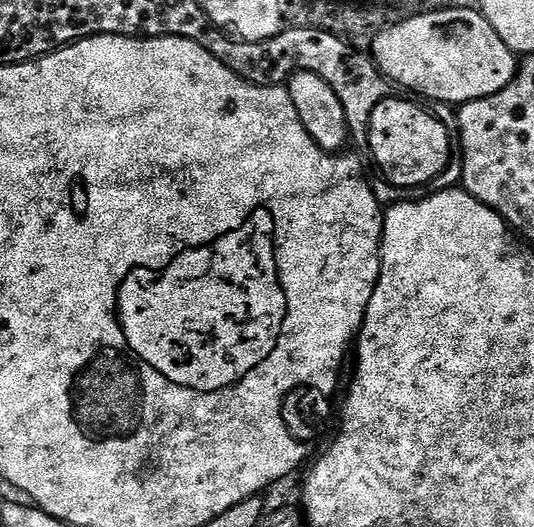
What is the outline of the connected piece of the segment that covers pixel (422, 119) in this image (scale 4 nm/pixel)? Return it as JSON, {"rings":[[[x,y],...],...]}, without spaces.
{"rings":[[[389,96],[379,102],[369,118],[366,135],[381,177],[399,188],[429,185],[451,163],[450,130],[431,111],[426,112],[408,100]]]}

